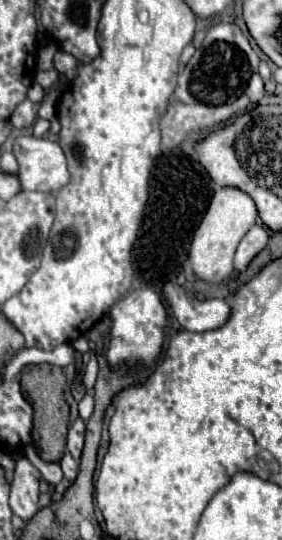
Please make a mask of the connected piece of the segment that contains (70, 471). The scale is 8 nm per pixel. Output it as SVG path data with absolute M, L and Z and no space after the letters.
M63 456L63 460L61 460L59 464L61 464L61 470L63 470L65 478L69 478L69 480L75 480L79 466L77 466L77 462L73 460L73 456Z

